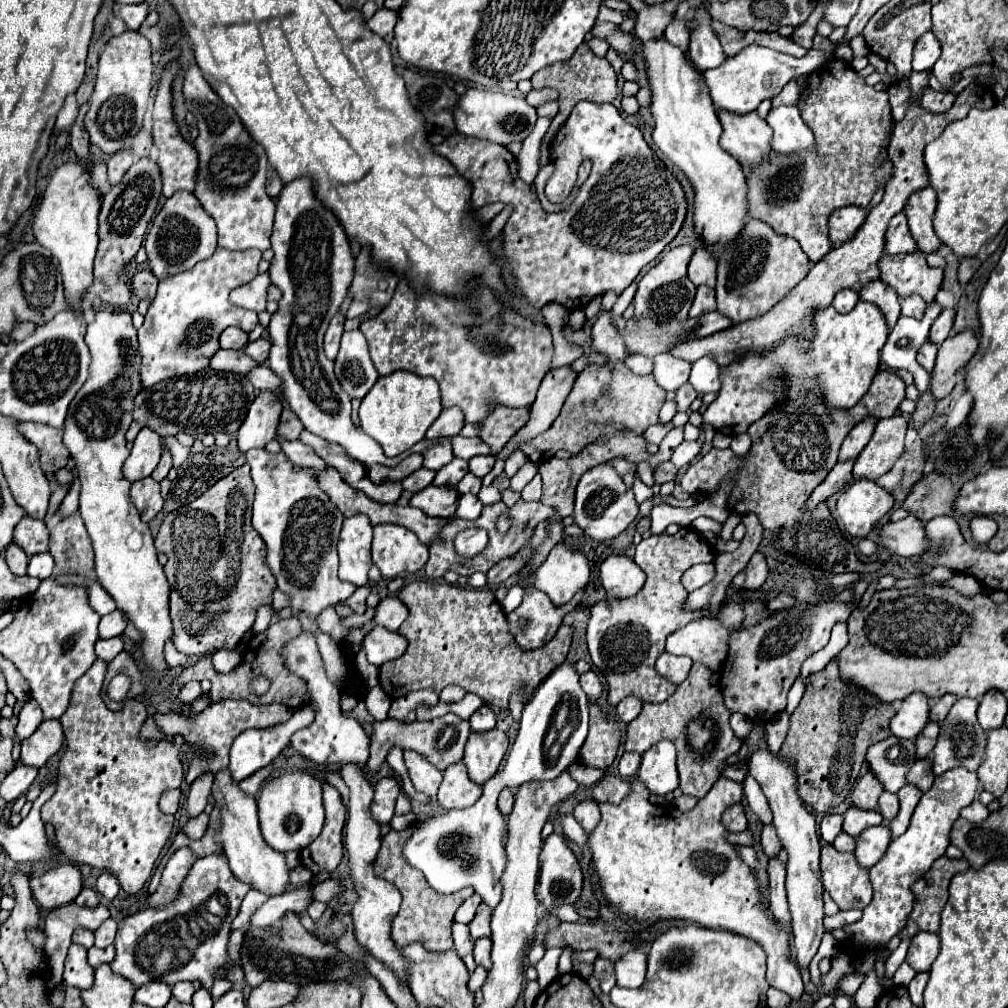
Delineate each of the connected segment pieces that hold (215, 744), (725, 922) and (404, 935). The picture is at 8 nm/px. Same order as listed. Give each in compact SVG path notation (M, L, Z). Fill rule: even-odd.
M221 701L221 703L213 703L209 705L205 711L194 716L185 716L182 714L160 714L154 715L155 720L165 736L182 735L191 743L191 745L199 745L203 747L203 751L197 751L197 757L191 761L191 767L185 775L185 781L190 785L193 779L197 779L201 773L217 773L221 769L227 769L229 765L229 745L233 743L233 739L251 727L271 727L277 723L285 723L289 717L293 715L291 709L287 709L285 705L253 705L249 701Z
M719 777L711 791L697 801L695 809L681 813L675 805L651 805L649 789L639 781L629 781L631 791L619 805L599 803L601 823L589 835L589 847L593 851L593 865L599 875L605 899L615 905L621 913L637 919L641 925L651 925L659 919L685 919L701 927L721 927L737 935L745 935L757 941L767 953L767 983L779 991L785 991L791 1001L799 1001L803 995L803 981L797 965L791 961L793 951L789 949L789 935L781 925L761 909L759 887L749 867L739 859L735 847L725 841L725 827L721 813L735 803L743 801L743 783Z
M409 825L407 829L403 831L395 831L391 829L385 837L383 837L383 843L381 843L381 849L377 853L377 859L373 863L373 869L375 869L375 875L379 875L381 879L393 883L399 893L403 895L403 901L401 901L401 909L397 913L397 917L393 919L391 923L391 939L395 941L395 945L409 945L409 943L421 943L425 945L425 949L429 951L445 951L445 949L451 949L453 947L453 939L451 939L451 925L453 925L453 915L457 911L457 907L467 899L471 897L475 891L471 887L465 887L457 893L451 893L451 895L441 895L437 891L433 891L425 877L413 869L405 859L403 859L403 845L405 841L409 839L409 835L413 833L413 825Z

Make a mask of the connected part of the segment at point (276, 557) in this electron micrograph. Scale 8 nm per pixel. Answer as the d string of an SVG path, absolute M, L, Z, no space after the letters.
M249 449L247 463L251 465L251 477L255 483L255 501L253 501L253 527L267 543L267 565L271 567L277 587L283 593L291 595L293 611L305 611L309 619L317 619L317 615L329 607L345 601L357 587L337 577L337 541L343 523L341 511L331 503L331 499L317 487L309 469L293 465L285 453L267 453L265 449Z

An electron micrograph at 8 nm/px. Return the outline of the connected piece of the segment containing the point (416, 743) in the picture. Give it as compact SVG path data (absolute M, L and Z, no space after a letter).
M447 713L443 717L431 719L431 721L415 721L415 723L401 723L393 719L385 719L379 723L373 723L373 733L371 733L371 745L369 745L369 759L367 759L367 769L371 775L375 775L381 769L381 763L385 761L387 751L393 745L399 745L401 749L411 749L423 755L429 763L433 763L437 769L445 771L449 765L459 763L463 759L463 747L469 737L469 721L457 717L455 713Z

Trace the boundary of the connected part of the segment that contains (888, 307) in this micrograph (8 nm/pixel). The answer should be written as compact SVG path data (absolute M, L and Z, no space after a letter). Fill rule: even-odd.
M871 281L863 287L861 299L877 305L887 321L887 327L889 329L895 327L895 323L901 315L901 309L899 309L899 297L897 297L897 293L893 293L893 289L889 289L889 285L885 285L881 281Z

